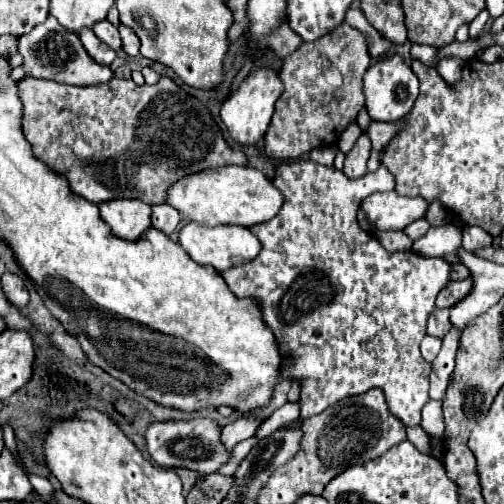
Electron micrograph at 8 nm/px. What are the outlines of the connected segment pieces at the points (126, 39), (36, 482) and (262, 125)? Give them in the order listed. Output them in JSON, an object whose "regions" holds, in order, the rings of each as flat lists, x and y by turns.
{"regions":[[[119,24,119,34,121,34,125,54,127,56,139,56,139,38,137,38,137,34,131,28,123,26,123,24]],[[25,470,25,472,27,472,27,478,29,478,29,482,31,482,33,490,35,490,35,492,39,492,39,494,43,494,43,496,49,500,49,498,51,498,51,490,53,490,51,482,49,482,47,478,43,478,43,476,39,476,39,474,35,474,35,472,31,472,31,470]],[[259,68,259,70,251,72,221,106,221,120,225,122,231,138,235,142,239,142,241,146,257,144,269,128,273,106,281,94,283,94,283,82,279,80,279,74,275,70]]]}

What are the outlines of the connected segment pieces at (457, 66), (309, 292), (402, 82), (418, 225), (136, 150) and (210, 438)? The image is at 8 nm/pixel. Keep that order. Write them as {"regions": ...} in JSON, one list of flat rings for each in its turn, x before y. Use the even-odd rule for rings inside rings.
{"regions":[[[445,58,439,62,439,66,435,66,435,70,439,72,439,76,449,84,457,84,461,80,461,68,463,68,463,60,461,58]],[[295,160,295,162,287,162,277,166,275,170,275,178,273,184,281,190,281,194,285,196,283,208,281,212,263,224,251,226,251,232,261,240,261,254,247,264,241,266,233,266,231,270,221,272,223,280,227,282,229,290,237,296,237,298,255,298,259,302,259,310,263,316,263,322,273,330,277,346,279,346,279,354,283,354,283,362,281,362,281,374,283,378,291,378,297,380,301,386,301,418,309,418,315,414,321,414,323,410,327,410,329,406,333,406,335,402,347,398,347,396,357,396,357,394,365,394,371,388,381,388,387,408,391,410,391,414,395,414,395,418,399,418,405,426,419,426,421,422,421,408,429,402,427,390,429,390,429,372,431,372,431,364,423,360,421,352,419,352,419,344,425,336,425,326,427,326,427,318,435,308,435,298,439,294,439,290,447,284,449,278,449,262,445,262,443,258,427,258,427,256,419,256,415,252,387,252,379,240,371,234,367,234,365,230,359,228,357,224,357,208,361,204,363,198,367,198,373,192,391,192,395,190,395,178,391,176,391,172,385,166,379,166,377,172,373,174,365,174,357,180,349,180,343,172,335,170,333,166,321,166,315,164,311,160]],[[395,54,395,56,389,56,389,58,373,64,371,70,365,72,363,92,365,92,365,108,367,108,367,112,371,116,371,120,397,122,415,104,415,100,419,96,419,80,413,74,411,66,407,66,405,60]],[[421,218,421,220,411,222,411,224,405,228,405,234,409,234,413,240,417,240,417,238,421,238,429,228,431,228,431,224,429,224,425,218]],[[29,76,19,82,19,96,23,102,23,134,29,140,33,154,51,170,67,176,71,190,93,204,117,198,139,198,151,206,167,204,167,190,179,178,215,166,247,164,243,150,233,150,225,142,211,112,167,76,163,76,155,86,137,86,133,80,113,76,107,84,85,88],[77,136,85,136,95,144,95,154,89,162,81,162,73,156,73,142]],[[211,418,153,422,145,432,145,440,149,444,149,454,153,460,165,468,189,468,199,474,215,474,231,460,231,450,223,450,221,444,221,426]]]}

